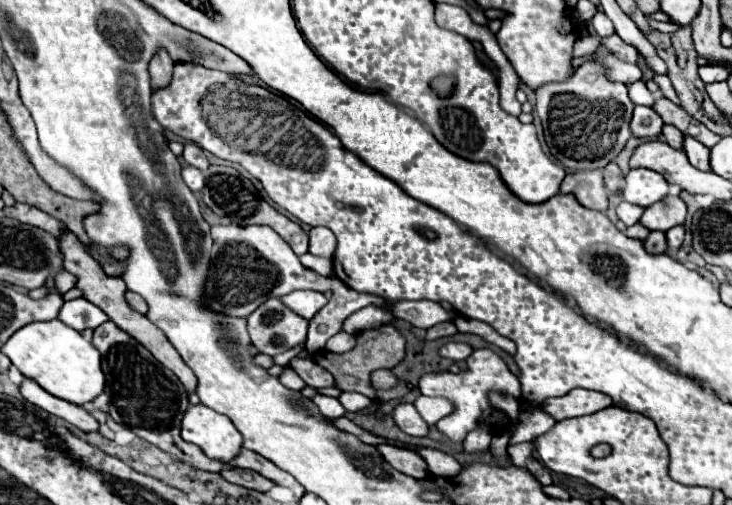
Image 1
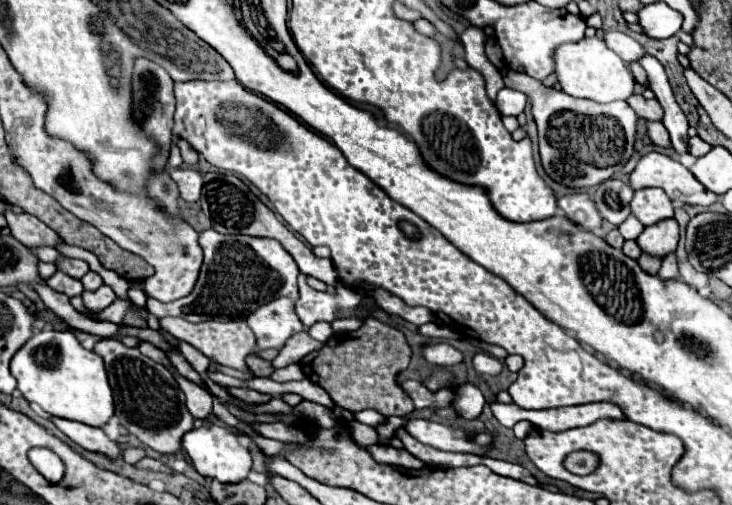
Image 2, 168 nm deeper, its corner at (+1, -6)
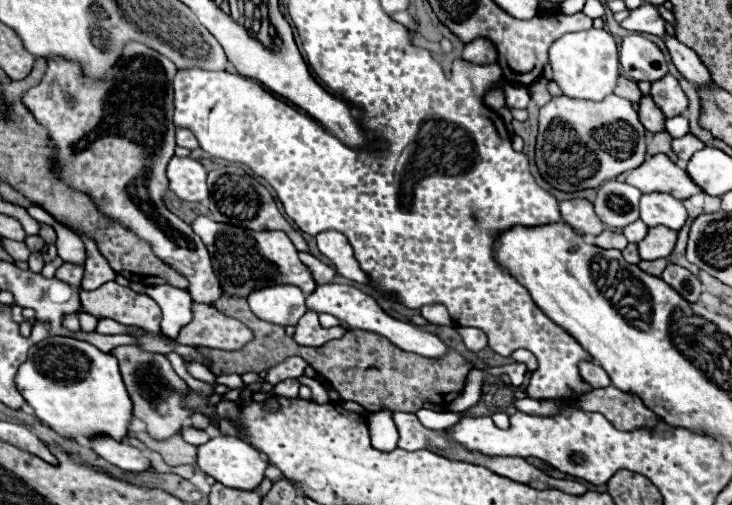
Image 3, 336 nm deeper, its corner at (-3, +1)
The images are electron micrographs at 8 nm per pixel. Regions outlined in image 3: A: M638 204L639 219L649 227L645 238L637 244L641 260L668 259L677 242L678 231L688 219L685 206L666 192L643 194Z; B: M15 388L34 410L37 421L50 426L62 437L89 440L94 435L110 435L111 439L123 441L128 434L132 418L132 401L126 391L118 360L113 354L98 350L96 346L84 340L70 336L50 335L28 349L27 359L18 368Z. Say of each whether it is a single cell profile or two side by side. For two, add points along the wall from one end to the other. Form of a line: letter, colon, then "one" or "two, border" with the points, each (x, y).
A: two, border (649, 228), (662, 224), (677, 231)
B: one

